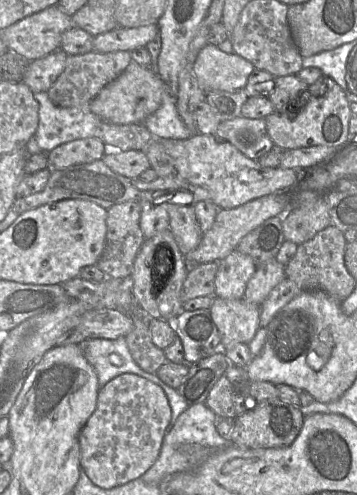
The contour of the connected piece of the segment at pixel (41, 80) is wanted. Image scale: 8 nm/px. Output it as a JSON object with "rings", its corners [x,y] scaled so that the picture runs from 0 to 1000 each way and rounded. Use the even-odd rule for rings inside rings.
{"rings":[[[162,99],[126,115],[81,125],[64,168],[98,186],[132,186],[185,133],[190,111]]]}

